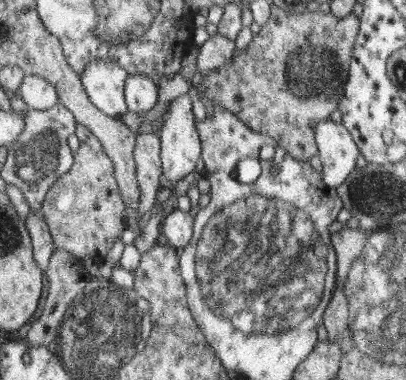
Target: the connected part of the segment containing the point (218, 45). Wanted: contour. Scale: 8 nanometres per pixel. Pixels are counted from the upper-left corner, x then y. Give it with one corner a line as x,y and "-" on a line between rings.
218,32
200,46
197,69
205,77
209,71
223,67
232,58
235,50
235,41
225,38

